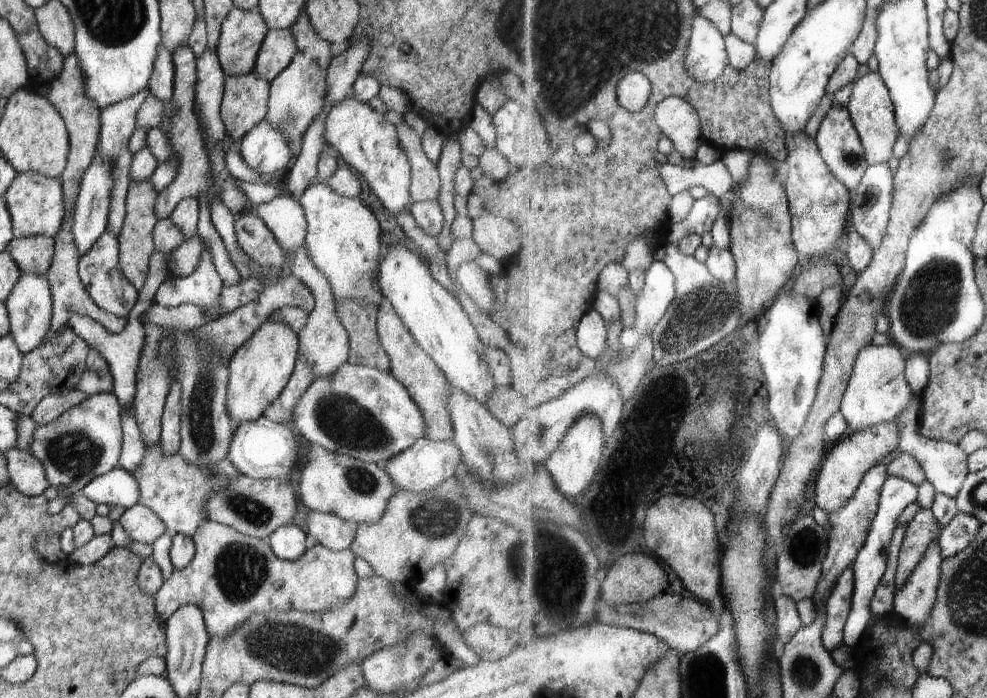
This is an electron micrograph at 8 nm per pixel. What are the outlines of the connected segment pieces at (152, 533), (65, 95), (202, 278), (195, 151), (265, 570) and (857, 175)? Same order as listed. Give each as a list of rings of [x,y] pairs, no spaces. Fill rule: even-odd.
[[[136,506],[124,511],[118,518],[118,524],[130,534],[132,541],[152,546],[162,534],[168,532],[163,520],[146,506]]]
[[[72,51],[72,54],[65,58],[64,68],[60,73],[60,76],[51,82],[49,91],[42,95],[44,98],[50,100],[50,104],[58,110],[60,118],[66,125],[69,138],[69,154],[67,158],[66,168],[60,176],[59,181],[63,188],[64,196],[64,218],[73,218],[74,214],[74,202],[78,198],[78,192],[80,192],[80,182],[82,182],[82,176],[84,172],[88,170],[94,154],[96,154],[99,134],[100,134],[100,114],[101,110],[98,110],[98,106],[94,106],[94,102],[90,98],[86,98],[86,92],[84,92],[84,76],[82,76],[82,70],[78,66],[78,58],[76,53]]]
[[[204,242],[204,245],[206,249],[202,252],[199,264],[194,272],[187,277],[170,277],[166,279],[166,282],[163,282],[160,288],[156,290],[153,300],[165,307],[177,307],[188,303],[200,306],[202,310],[206,310],[212,316],[210,321],[214,321],[216,318],[225,315],[224,312],[216,314],[216,306],[220,306],[220,290],[223,290],[225,284],[214,268],[214,262],[208,244]]]
[[[178,46],[176,52],[171,55],[173,60],[174,82],[172,88],[172,116],[168,124],[168,138],[173,151],[178,158],[178,174],[174,182],[158,193],[154,204],[156,219],[161,223],[169,218],[177,204],[185,197],[194,197],[199,200],[199,210],[209,208],[210,200],[206,196],[208,192],[208,155],[204,150],[204,138],[200,134],[198,116],[194,114],[194,86],[196,86],[196,57],[192,49],[187,46]]]
[[[210,519],[198,526],[192,540],[195,555],[190,564],[182,570],[172,569],[170,578],[154,595],[156,618],[163,627],[178,608],[192,604],[202,611],[209,636],[228,638],[254,614],[290,609],[314,614],[348,602],[356,592],[359,578],[354,560],[357,556],[350,549],[334,552],[316,545],[296,562],[286,562],[272,552],[266,539],[240,534]]]
[[[834,106],[826,116],[822,128],[817,137],[820,150],[825,155],[834,174],[838,176],[850,188],[852,192],[858,190],[859,184],[869,169],[870,161],[866,156],[865,143],[862,142],[861,134],[854,124],[853,115],[849,106]]]

